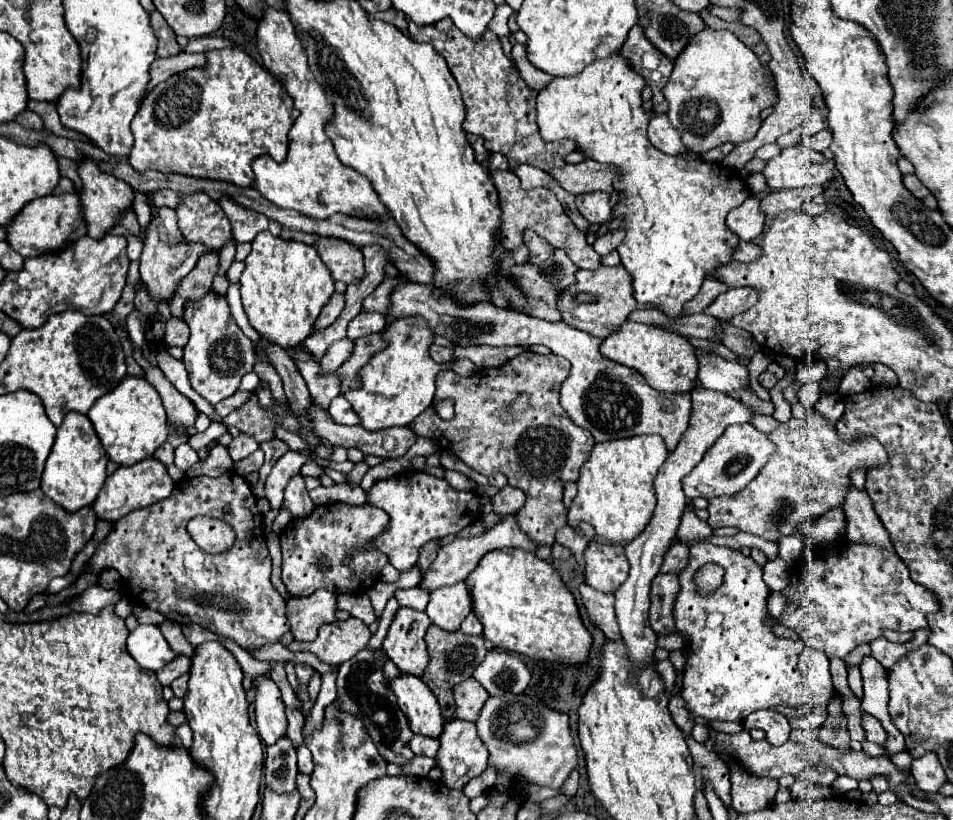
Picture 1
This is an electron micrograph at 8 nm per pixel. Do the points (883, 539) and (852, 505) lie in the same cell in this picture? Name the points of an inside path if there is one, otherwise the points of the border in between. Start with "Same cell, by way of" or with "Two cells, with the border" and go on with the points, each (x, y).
Same cell, by way of (867, 529)

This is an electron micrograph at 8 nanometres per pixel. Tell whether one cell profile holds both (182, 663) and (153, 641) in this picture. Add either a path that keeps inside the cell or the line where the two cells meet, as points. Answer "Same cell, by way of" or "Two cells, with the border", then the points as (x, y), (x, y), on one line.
Two cells, with the border (156, 672), (159, 669), (162, 669), (162, 666), (165, 666), (167, 665), (167, 663), (170, 663), (172, 657)

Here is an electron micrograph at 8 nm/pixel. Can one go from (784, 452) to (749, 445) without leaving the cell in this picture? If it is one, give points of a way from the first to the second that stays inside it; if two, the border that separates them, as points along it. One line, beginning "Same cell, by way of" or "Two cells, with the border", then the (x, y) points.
Two cells, with the border (709, 500), (721, 495), (739, 493), (759, 474), (759, 471), (769, 460), (770, 454), (774, 451), (774, 443), (767, 437), (767, 434)

